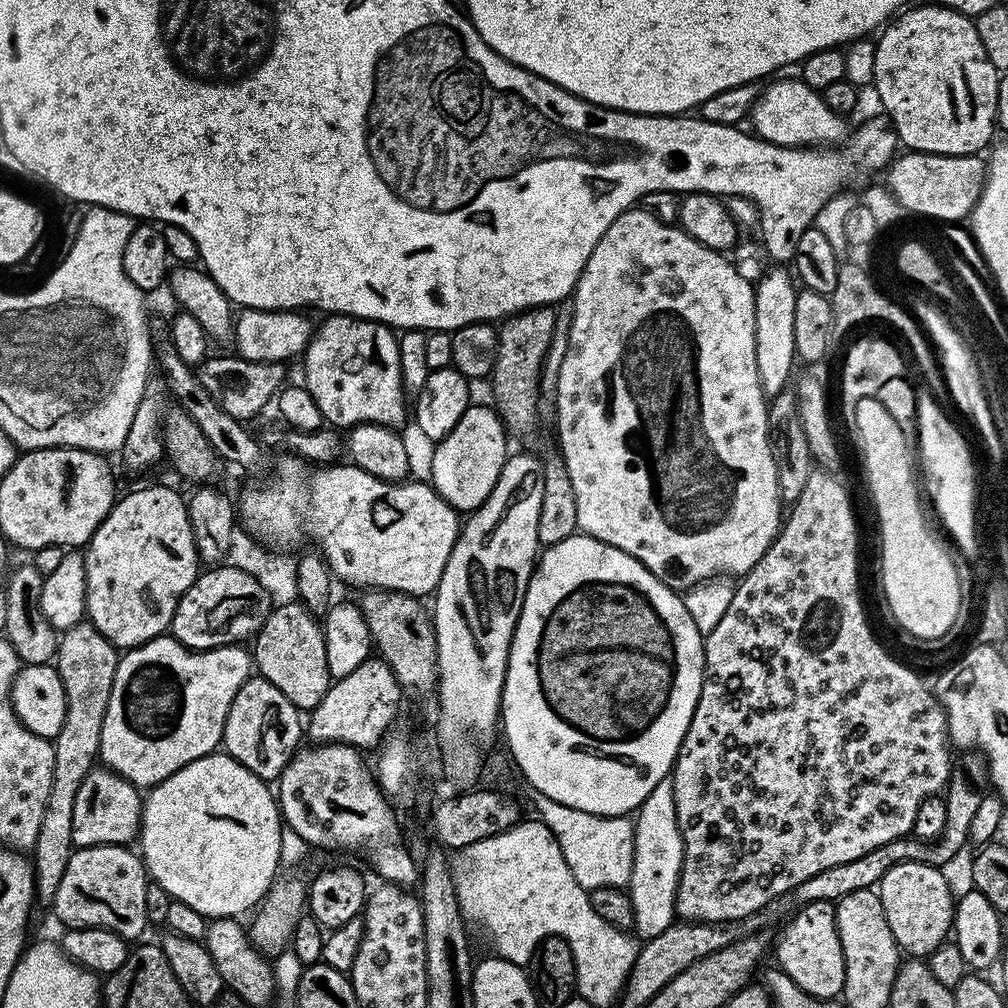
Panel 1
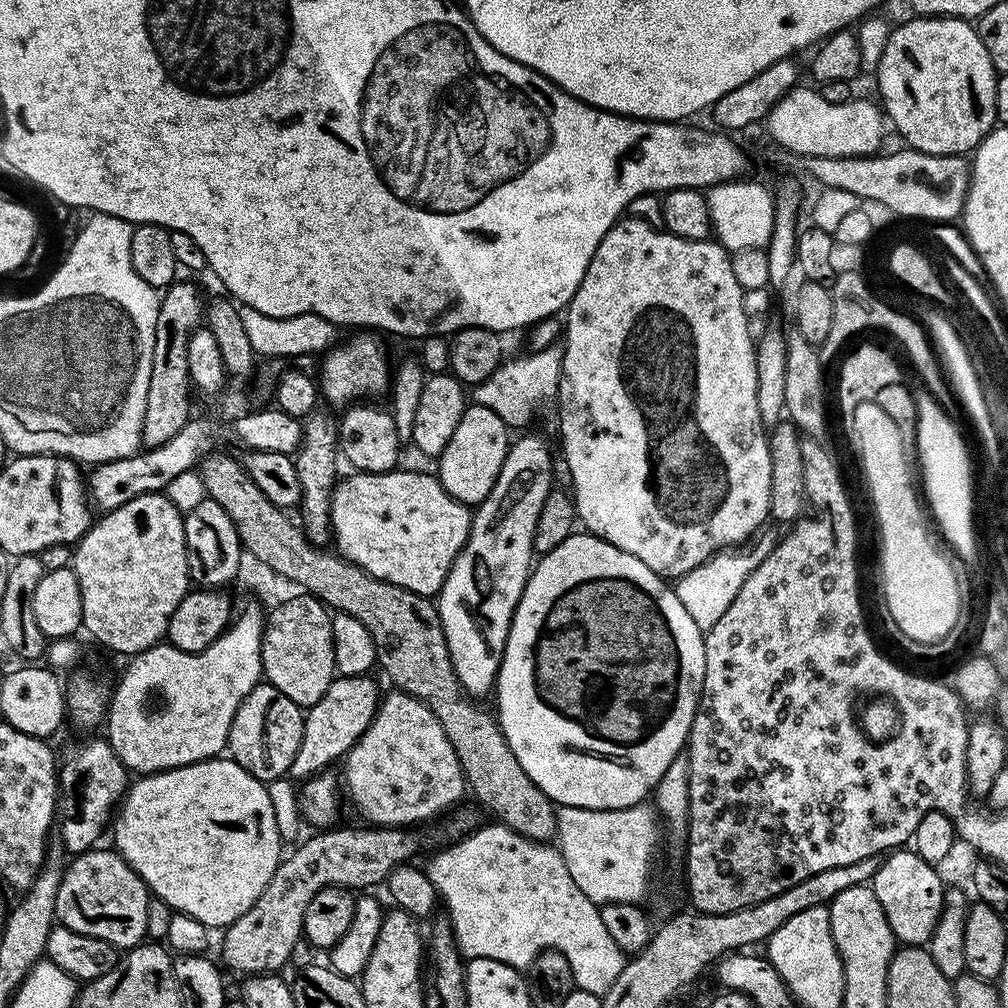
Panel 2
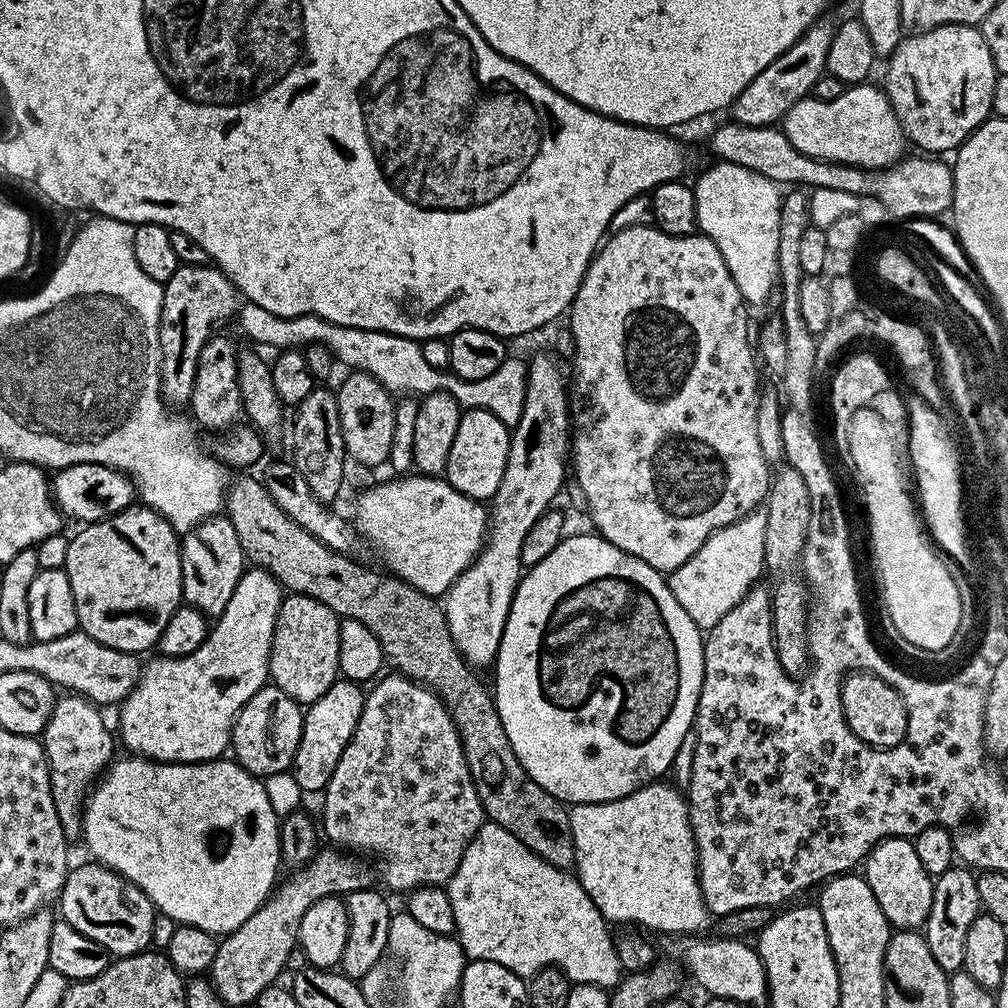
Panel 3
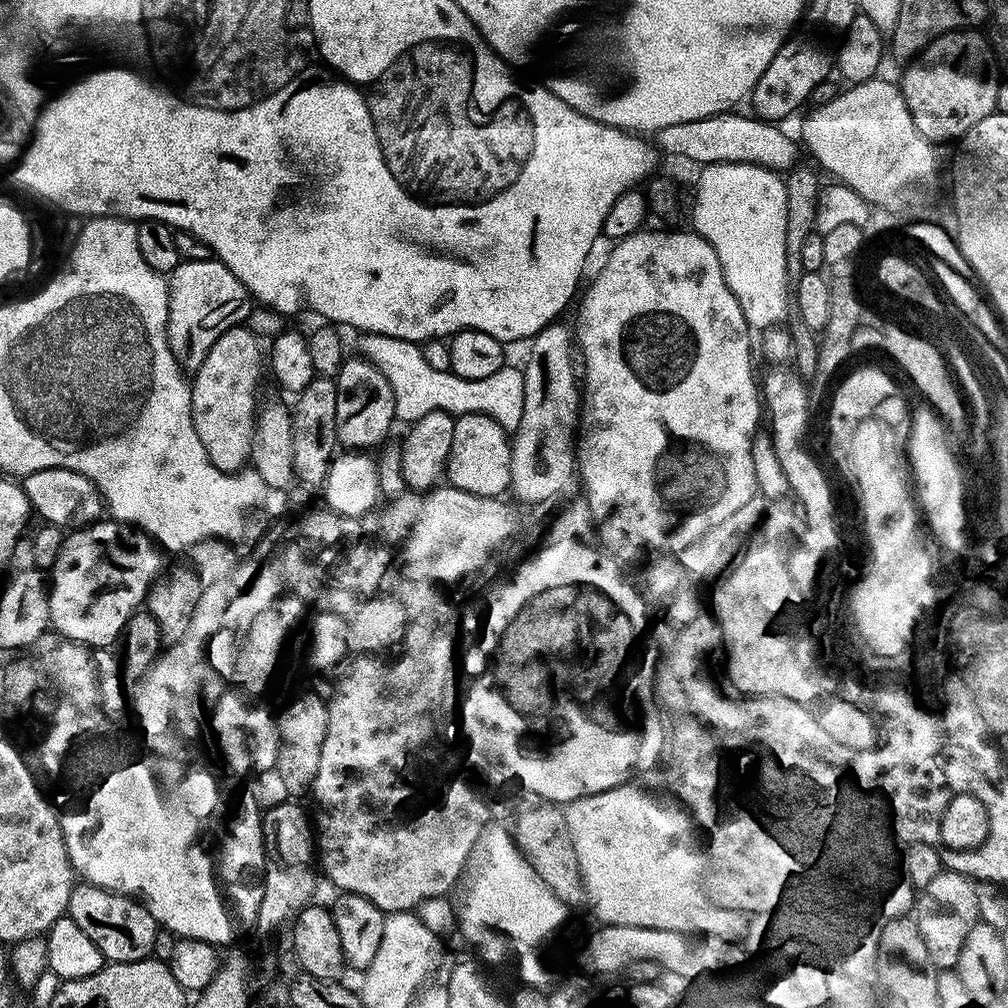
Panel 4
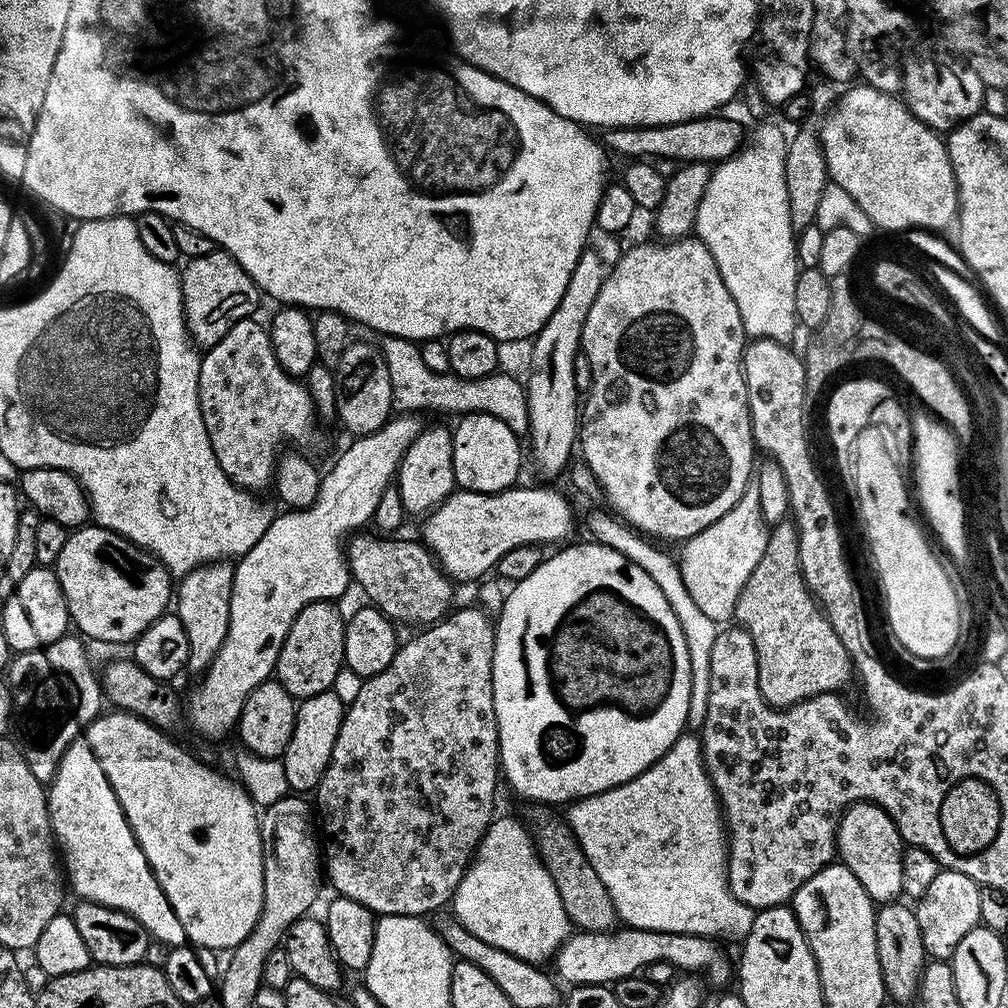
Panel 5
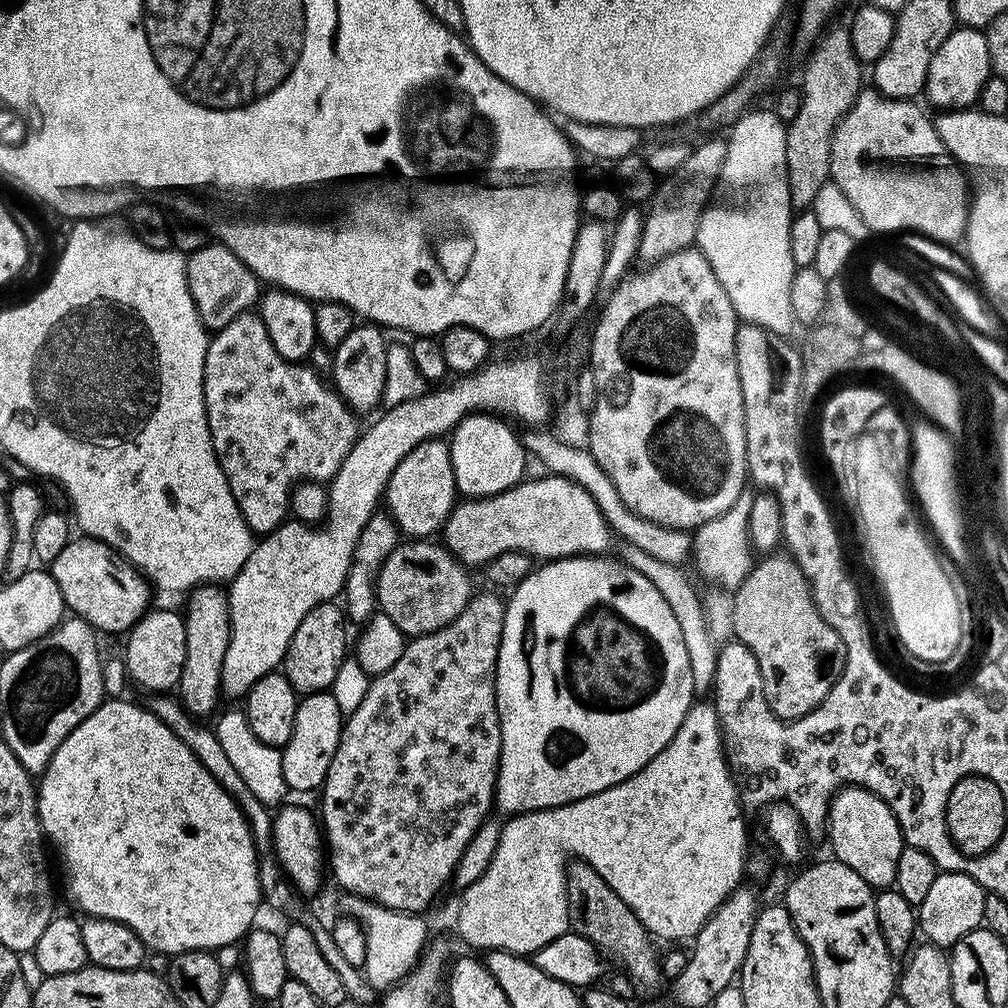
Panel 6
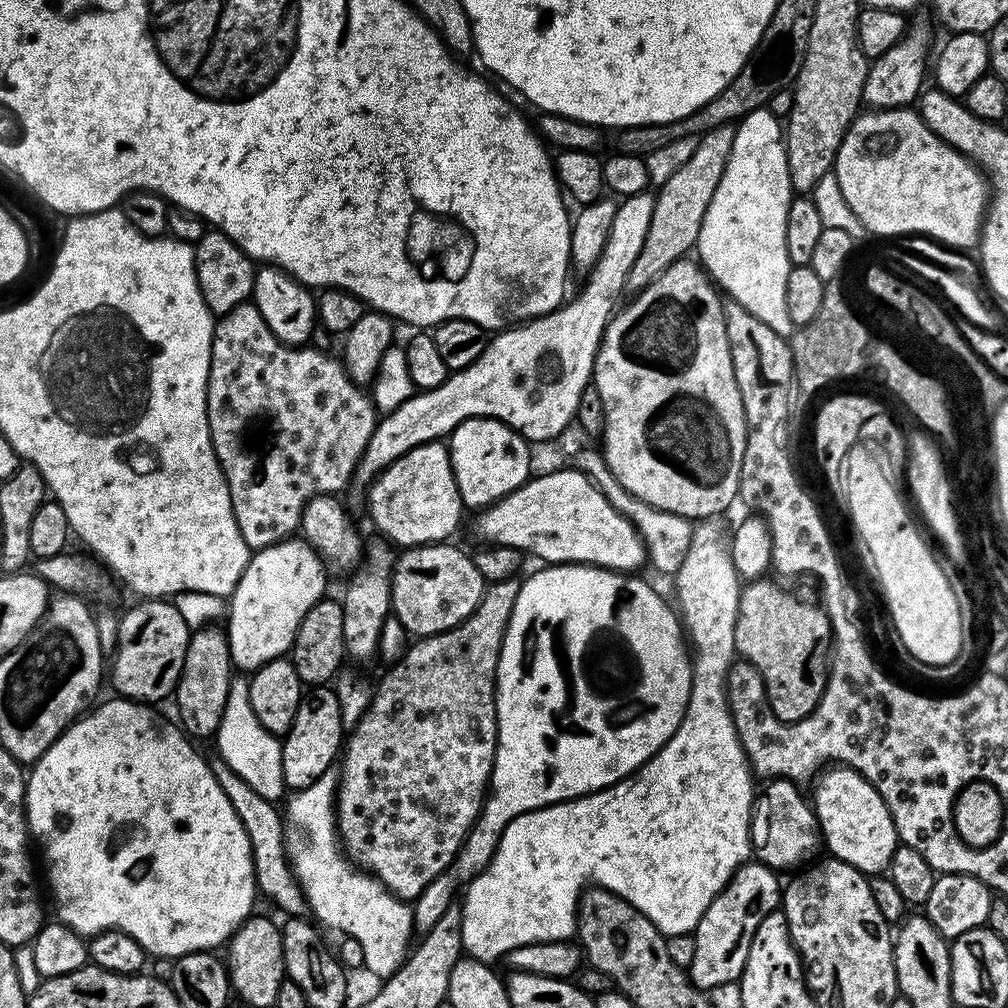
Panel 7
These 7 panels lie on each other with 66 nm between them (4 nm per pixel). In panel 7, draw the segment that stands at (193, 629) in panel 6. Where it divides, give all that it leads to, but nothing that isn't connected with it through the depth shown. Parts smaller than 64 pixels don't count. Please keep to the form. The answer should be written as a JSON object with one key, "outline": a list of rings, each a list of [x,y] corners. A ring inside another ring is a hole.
{"outline":[[[220,626],[198,628],[189,635],[186,658],[182,662],[182,674],[176,683],[174,701],[176,700],[176,712],[180,715],[179,723],[183,731],[192,738],[215,737],[222,722],[222,710],[226,710],[226,698],[230,694],[230,686],[234,679],[228,633],[223,627],[216,627]]]}

